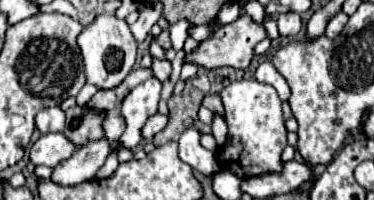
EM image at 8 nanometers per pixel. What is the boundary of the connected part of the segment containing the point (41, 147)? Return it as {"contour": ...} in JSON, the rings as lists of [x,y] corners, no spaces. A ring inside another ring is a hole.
{"contour":[[[46,133],[42,135],[30,149],[30,161],[34,165],[56,167],[60,161],[68,159],[74,153],[72,141],[68,141],[62,133]]]}

